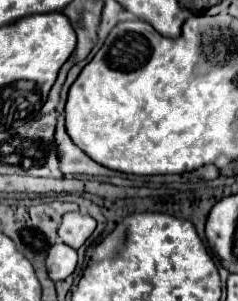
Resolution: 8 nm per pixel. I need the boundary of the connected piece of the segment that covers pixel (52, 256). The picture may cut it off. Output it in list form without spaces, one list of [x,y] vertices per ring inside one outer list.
[[[62,241],[56,243],[46,255],[46,269],[48,269],[48,277],[54,283],[64,281],[76,269],[76,249],[72,249]]]

